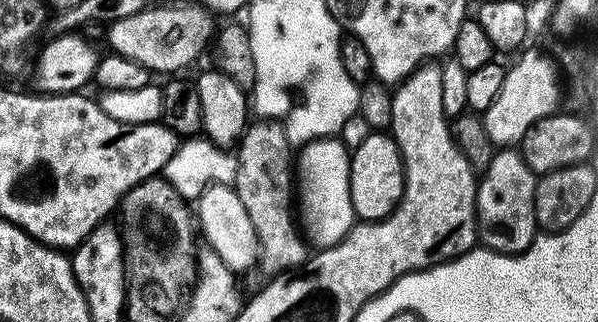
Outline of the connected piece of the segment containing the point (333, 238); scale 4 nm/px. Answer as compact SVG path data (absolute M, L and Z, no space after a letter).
M318 138L308 141L300 145L296 153L295 200L299 205L299 224L303 229L304 239L314 249L330 248L331 245L338 244L353 229L355 217L349 185L350 155L350 149L345 149L341 138Z

